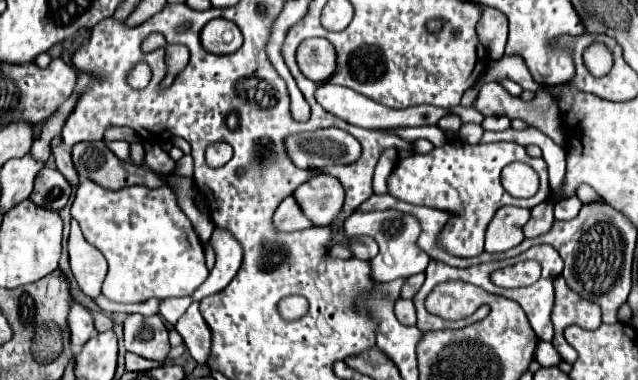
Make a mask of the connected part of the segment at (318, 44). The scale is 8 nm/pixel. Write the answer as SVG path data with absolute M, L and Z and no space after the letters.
M311 38L297 48L301 72L313 82L325 82L335 72L335 48L325 38Z

